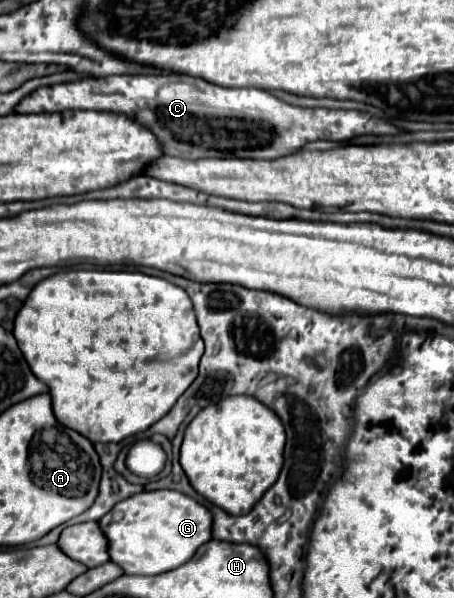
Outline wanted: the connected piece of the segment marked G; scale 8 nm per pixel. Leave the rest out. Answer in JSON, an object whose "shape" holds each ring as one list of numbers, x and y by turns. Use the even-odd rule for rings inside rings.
{"shape":[[143,491,117,503,101,521,109,539,111,561,127,575,159,575,189,561,197,549,211,539,213,515,193,497,171,491]]}

